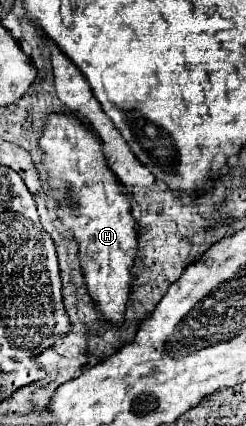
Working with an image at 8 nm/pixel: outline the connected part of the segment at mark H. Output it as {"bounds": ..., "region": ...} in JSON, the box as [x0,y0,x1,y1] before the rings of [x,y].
{"bounds":[39,115,137,323],"region":[[[49,115],[39,145],[45,151],[43,167],[49,171],[49,193],[61,203],[57,207],[57,217],[73,231],[79,243],[79,259],[89,295],[97,301],[105,317],[113,323],[121,323],[133,281],[131,267],[137,253],[137,231],[129,201],[121,193],[115,173],[111,173],[105,161],[99,137],[75,117]]]}

